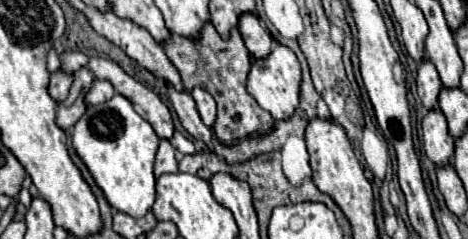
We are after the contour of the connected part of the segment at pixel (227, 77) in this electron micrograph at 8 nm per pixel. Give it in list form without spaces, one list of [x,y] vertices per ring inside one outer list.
[[[205,22],[197,38],[185,38],[179,34],[169,34],[169,42],[161,44],[167,58],[181,74],[183,88],[191,90],[195,86],[207,90],[217,102],[217,120],[213,124],[221,142],[231,144],[245,138],[251,132],[267,132],[273,126],[273,118],[263,110],[255,98],[247,92],[245,82],[251,70],[251,54],[243,44],[237,28],[229,32],[229,38],[221,38],[211,22]]]

